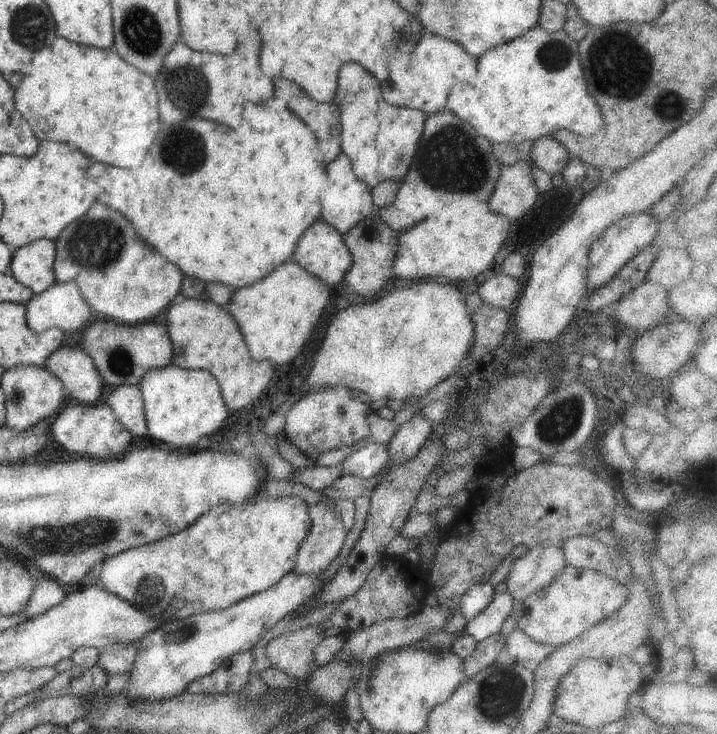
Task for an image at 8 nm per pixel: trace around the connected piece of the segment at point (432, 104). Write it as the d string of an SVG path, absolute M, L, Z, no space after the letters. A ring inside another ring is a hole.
M424 30L422 38L418 40L418 44L410 54L402 52L392 54L392 88L390 88L390 76L388 80L380 82L380 88L388 104L420 109L430 116L444 110L446 98L456 84L454 70L460 68L476 68L476 58L464 52L460 44L444 40L440 36L432 36L432 32Z

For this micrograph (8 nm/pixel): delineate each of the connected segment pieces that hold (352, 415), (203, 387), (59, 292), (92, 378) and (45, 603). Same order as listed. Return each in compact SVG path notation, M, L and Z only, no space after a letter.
M328 387L321 389L320 391L314 391L311 394L299 398L292 406L285 416L285 436L290 440L291 444L294 444L298 450L301 450L306 456L312 458L314 461L322 452L329 450L337 450L342 446L353 445L361 438L369 436L369 426L366 422L365 416L373 410L372 405L367 406L363 404L359 399L352 398L352 392L350 389L344 387Z
M174 366L146 371L139 380L145 421L148 434L156 442L164 442L174 448L194 448L203 436L218 432L222 422L228 416L228 407L222 400L218 382L210 372L204 370L182 370Z
M74 281L56 282L26 304L26 322L34 332L56 327L64 332L84 330L97 317Z
M62 345L45 360L44 366L63 384L67 402L93 405L108 391L91 356L80 346Z
M38 575L29 603L25 608L26 611L22 612L22 618L25 615L26 619L38 616L40 613L62 602L65 596L62 586L52 577Z

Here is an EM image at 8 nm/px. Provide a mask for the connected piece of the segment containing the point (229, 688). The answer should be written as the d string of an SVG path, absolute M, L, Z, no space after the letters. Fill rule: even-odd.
M253 651L235 654L211 675L193 680L185 690L200 694L240 693L248 684L248 676L252 676L254 660Z

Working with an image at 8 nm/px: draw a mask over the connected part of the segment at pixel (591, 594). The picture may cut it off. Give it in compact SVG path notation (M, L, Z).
M568 565L551 583L522 599L524 614L517 619L516 628L532 640L556 648L613 615L628 597L629 590L624 584L595 570Z

